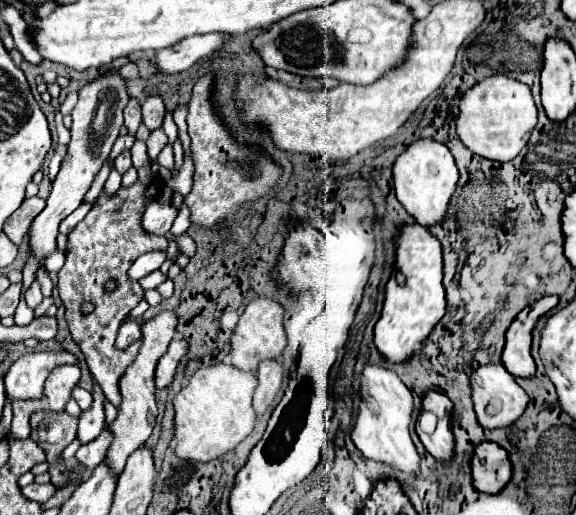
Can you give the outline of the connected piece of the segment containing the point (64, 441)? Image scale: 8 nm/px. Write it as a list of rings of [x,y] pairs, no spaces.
[[[66,410],[62,412],[36,412],[30,418],[32,434],[30,438],[46,450],[52,476],[52,484],[60,488],[68,480],[68,468],[60,460],[60,452],[76,438],[78,416],[70,416]]]

